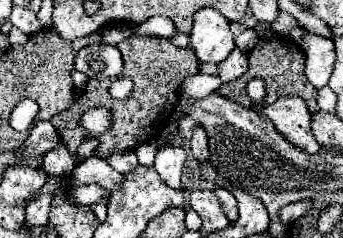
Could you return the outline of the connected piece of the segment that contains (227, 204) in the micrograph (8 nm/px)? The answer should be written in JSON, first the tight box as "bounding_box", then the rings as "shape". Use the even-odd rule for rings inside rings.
{"bounding_box":[215,188,239,222],"shape":[[[217,188],[217,190],[215,190],[215,196],[217,196],[217,200],[219,200],[219,204],[221,204],[223,212],[225,212],[225,216],[227,216],[231,222],[235,222],[239,216],[235,196],[233,196],[229,190],[225,190],[225,188]]]}

